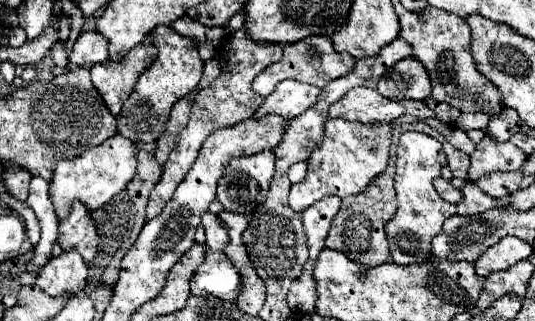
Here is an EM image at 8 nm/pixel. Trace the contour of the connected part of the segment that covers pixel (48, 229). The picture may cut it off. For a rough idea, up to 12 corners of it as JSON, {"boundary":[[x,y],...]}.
{"boundary":[[31,180],[27,204],[41,224],[41,240],[27,272],[39,274],[51,258],[59,220],[49,182]]}

